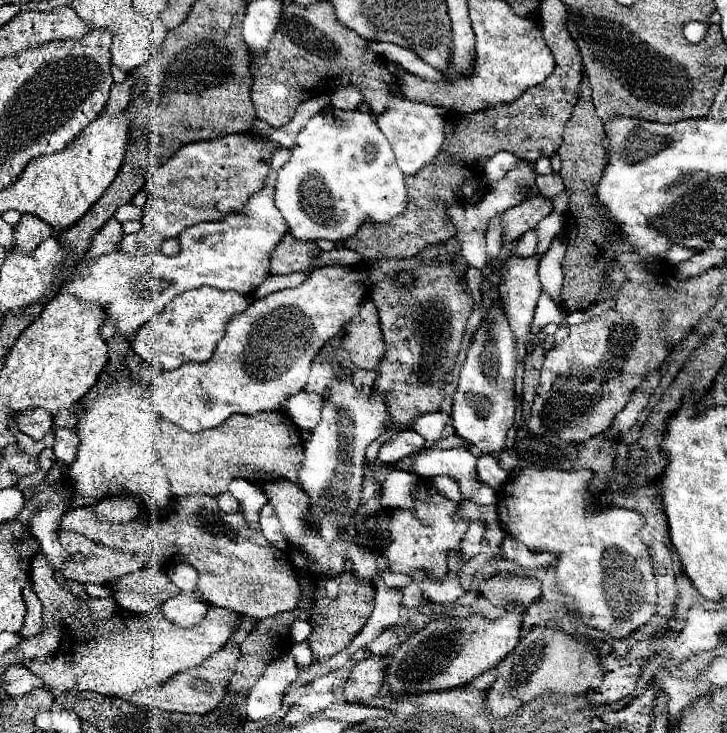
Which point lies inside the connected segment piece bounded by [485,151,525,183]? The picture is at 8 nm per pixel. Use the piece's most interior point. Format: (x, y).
(497, 166)

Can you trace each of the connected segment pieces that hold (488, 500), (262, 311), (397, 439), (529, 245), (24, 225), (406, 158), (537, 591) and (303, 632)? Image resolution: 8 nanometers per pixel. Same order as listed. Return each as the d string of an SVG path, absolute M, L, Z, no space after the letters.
M481 483L479 493L475 497L469 497L469 499L475 501L475 503L479 503L479 505L493 505L495 503L495 489L491 489L489 485Z
M361 265L317 267L309 273L309 279L301 283L301 287L275 291L263 299L255 299L243 313L237 313L229 319L225 337L219 341L209 361L185 363L183 367L175 371L163 371L153 379L153 385L149 389L153 411L159 411L163 419L173 421L185 431L197 433L221 425L233 413L257 415L263 411L275 411L279 407L283 409L289 397L303 391L315 355L331 337L341 331L341 327L351 317L357 315L359 303L369 291L371 279Z
M403 429L397 431L391 441L387 441L387 447L379 449L379 461L387 463L387 465L395 465L399 459L409 457L417 451L421 451L425 447L425 439L415 433L413 429Z
M529 231L521 237L517 249L515 249L517 255L523 255L523 257L529 257L529 255L535 255L537 253L537 235L535 231Z
M23 213L15 229L15 247L25 253L31 253L43 239L49 239L51 235L53 229L49 223L37 219L31 213Z
M391 99L387 103L387 109L377 117L377 125L389 139L397 165L405 175L415 175L421 167L429 165L441 151L445 141L443 115L445 115L443 107L423 105L407 99Z
M501 573L501 575L493 575L481 581L479 591L493 605L499 605L499 607L505 607L509 603L529 607L535 599L541 597L541 581L525 577L525 575Z
M297 621L297 623L295 623L295 629L293 629L293 633L291 633L291 639L293 639L295 643L299 643L299 641L305 641L309 635L311 635L311 625L309 625L309 621Z

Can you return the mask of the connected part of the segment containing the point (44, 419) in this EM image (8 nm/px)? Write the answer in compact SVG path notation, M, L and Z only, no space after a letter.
M27 409L27 411L15 413L13 419L15 419L19 431L29 435L35 441L41 441L45 437L45 433L49 433L53 429L53 415L49 415L49 411L45 411L45 409Z

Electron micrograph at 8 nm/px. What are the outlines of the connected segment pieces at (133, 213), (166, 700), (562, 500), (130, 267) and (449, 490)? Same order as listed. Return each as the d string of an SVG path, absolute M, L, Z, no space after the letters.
M127 203L127 205L123 205L123 207L115 213L115 217L117 217L117 219L141 219L141 209L135 207L135 205L131 205L131 203Z
M227 643L221 651L215 651L209 659L205 659L205 663L201 663L201 667L193 667L189 671L179 671L177 675L173 675L173 679L165 681L165 685L155 691L145 689L145 691L133 693L133 701L137 705L149 705L149 707L157 707L163 711L181 711L181 713L199 713L199 715L209 713L225 697L231 675L239 661L239 653L241 653L241 643Z
M525 467L521 469L519 475L509 477L505 481L505 485L501 489L497 489L497 513L501 519L503 529L513 535L515 539L519 539L521 543L525 543L531 551L551 551L557 555L557 589L569 597L573 597L573 609L581 613L581 621L589 627L601 629L603 633L607 633L613 639L623 639L629 633L633 633L637 627L649 623L649 619L655 615L657 611L657 589L655 589L655 579L653 579L653 565L651 565L651 557L647 547L641 543L641 527L643 527L643 517L635 511L629 509L621 509L621 507L599 507L593 503L593 497L587 491L591 479L591 471L561 471L561 469L533 469L533 467Z
M279 147L273 153L273 157L271 157L271 173L265 179L265 187L249 199L249 203L245 205L243 211L227 215L219 223L199 223L199 225L193 225L193 227L185 229L181 233L181 237L179 237L181 239L181 253L177 257L167 257L163 253L149 253L150 240L159 241L159 243L163 241L159 237L155 237L155 235L143 233L145 227L142 225L142 228L138 232L129 234L135 235L135 253L141 253L141 257L123 255L121 251L111 253L111 255L101 255L89 267L89 275L85 275L85 279L77 279L75 271L71 271L71 275L67 275L63 279L63 285L69 283L69 291L73 295L77 295L83 301L87 301L87 299L97 301L101 307L106 309L108 318L104 326L116 326L115 334L101 334L108 348L107 365L103 368L104 373L115 373L117 375L117 371L119 371L125 377L125 381L127 381L127 369L129 369L129 365L131 367L143 365L143 357L135 355L135 351L131 347L133 331L137 331L137 327L141 327L143 323L149 323L151 319L155 319L159 307L163 311L163 307L167 303L171 303L173 297L181 295L183 291L209 285L209 287L217 287L217 289L231 289L231 291L237 291L237 293L251 295L257 289L257 285L265 281L265 277L269 275L271 251L273 251L273 247L277 247L277 243L281 241L281 237L289 231L289 227L287 227L283 215L277 211L275 199L273 199L273 187L275 187L275 181L277 181L277 171L289 161L289 155L291 155L291 149L283 149L283 147Z
M437 476L432 479L434 487L445 497L453 499L453 501L461 501L461 499L467 499L459 493L457 485L453 483L453 479L447 476Z

